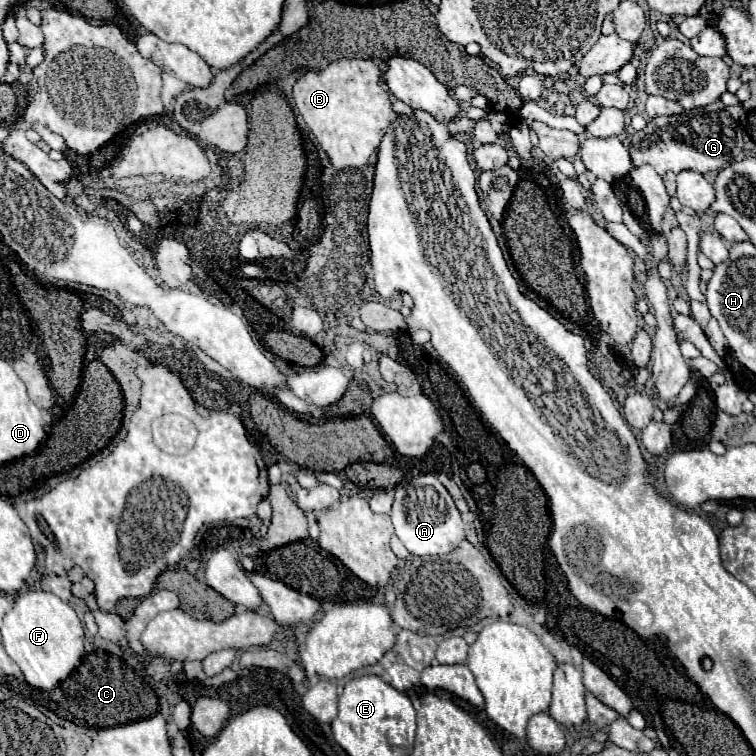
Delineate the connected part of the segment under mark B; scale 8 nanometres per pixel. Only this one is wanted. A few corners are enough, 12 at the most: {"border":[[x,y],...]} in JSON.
{"border":[[367,60],[293,84],[335,168],[369,162],[397,114]]}

